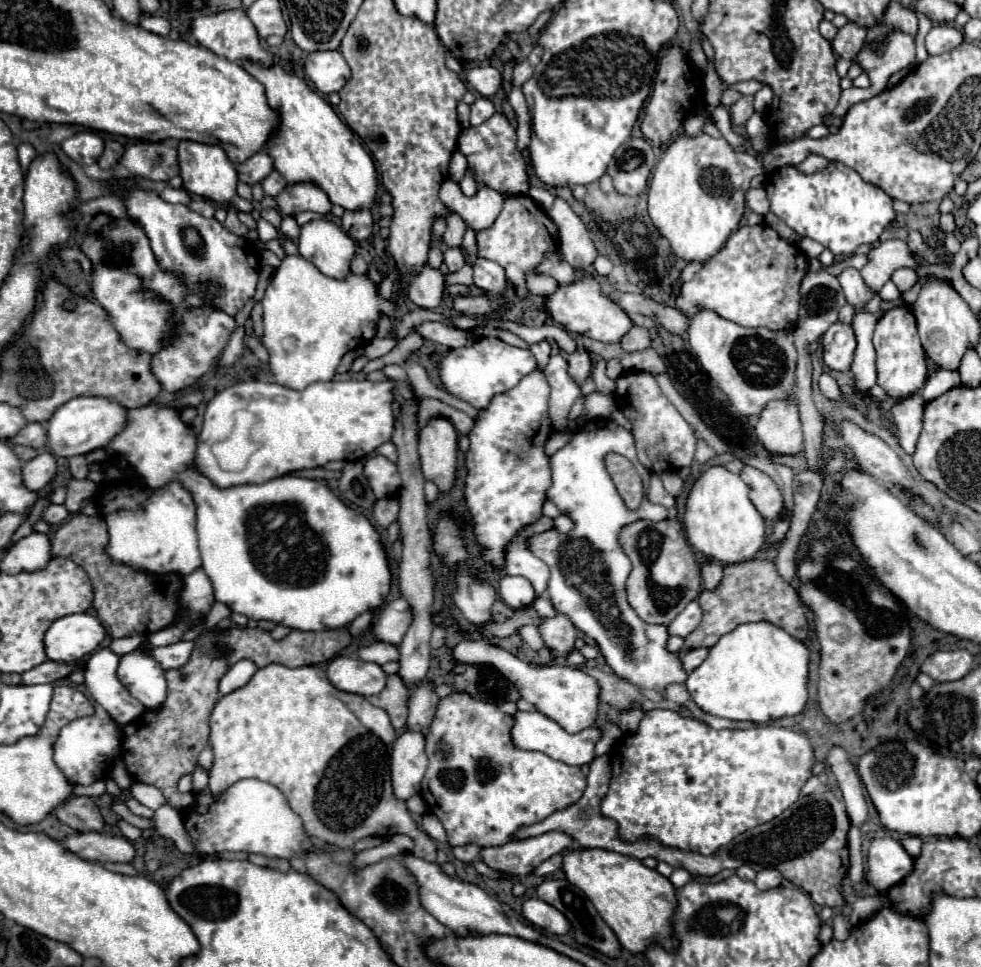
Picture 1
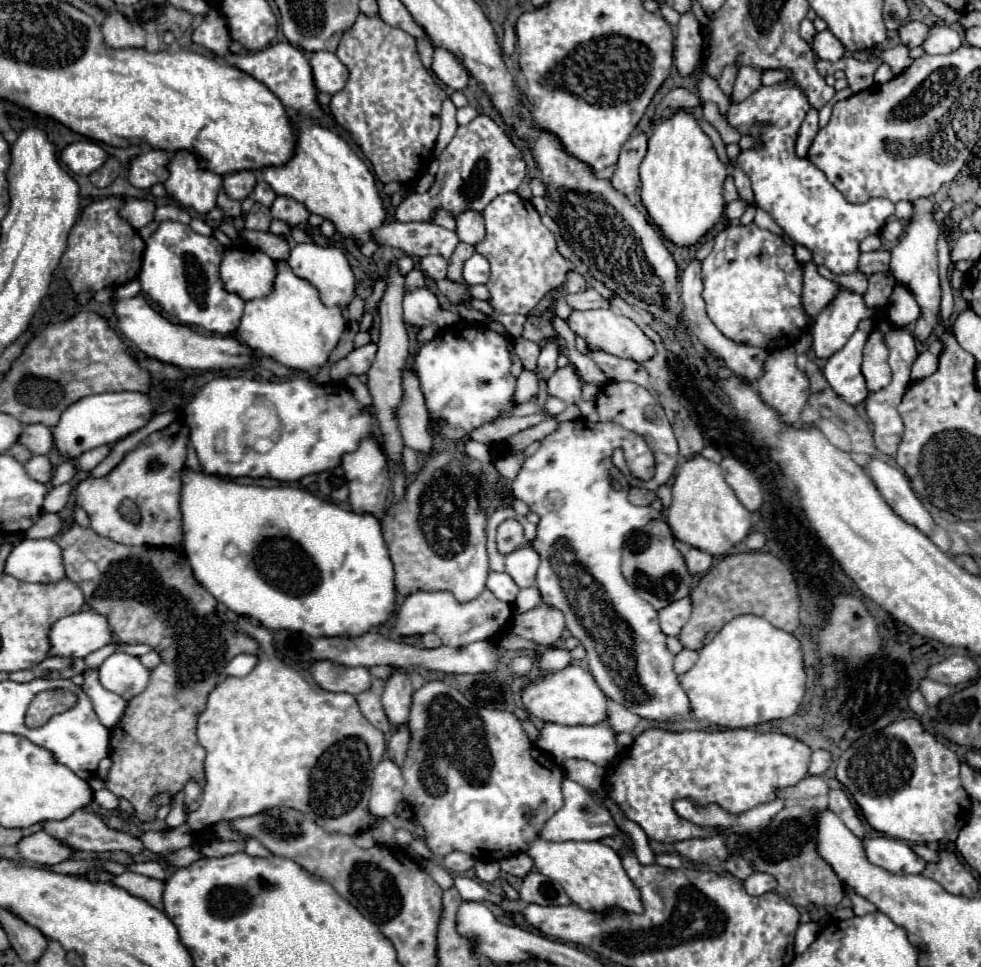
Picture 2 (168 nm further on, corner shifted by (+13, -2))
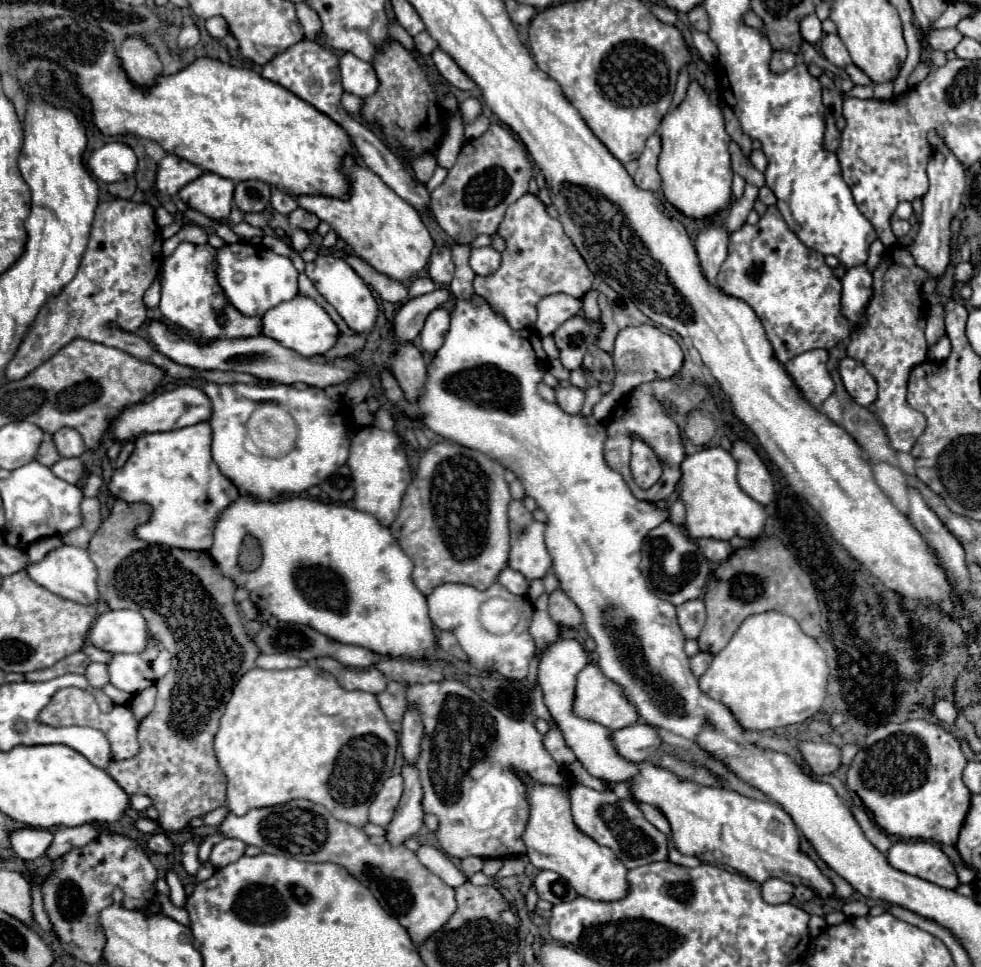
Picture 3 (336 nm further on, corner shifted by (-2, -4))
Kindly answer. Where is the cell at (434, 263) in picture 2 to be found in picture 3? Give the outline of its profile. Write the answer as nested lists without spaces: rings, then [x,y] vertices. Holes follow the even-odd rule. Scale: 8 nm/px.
[[[436,247],[432,251],[432,259],[430,259],[428,271],[430,271],[430,277],[436,283],[450,285],[450,281],[454,279],[454,263],[452,263],[448,247]]]

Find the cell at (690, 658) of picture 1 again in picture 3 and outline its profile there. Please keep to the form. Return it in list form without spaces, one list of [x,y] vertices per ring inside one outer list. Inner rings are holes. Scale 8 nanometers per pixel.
[[[696,653],[694,657],[690,657],[690,669],[692,669],[692,673],[696,675],[696,677],[700,677],[706,669],[708,669],[708,665],[712,663],[712,653]]]

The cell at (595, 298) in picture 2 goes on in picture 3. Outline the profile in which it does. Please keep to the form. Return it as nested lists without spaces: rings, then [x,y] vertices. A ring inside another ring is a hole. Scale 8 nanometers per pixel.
[[[564,293],[548,295],[538,303],[538,321],[536,333],[540,337],[552,335],[564,321],[582,311],[582,301]]]

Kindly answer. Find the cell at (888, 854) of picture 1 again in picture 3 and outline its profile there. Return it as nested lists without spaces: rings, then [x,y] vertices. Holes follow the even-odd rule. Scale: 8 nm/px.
[[[898,841],[888,851],[888,863],[908,875],[916,875],[946,889],[958,883],[950,859],[932,843],[926,841]]]

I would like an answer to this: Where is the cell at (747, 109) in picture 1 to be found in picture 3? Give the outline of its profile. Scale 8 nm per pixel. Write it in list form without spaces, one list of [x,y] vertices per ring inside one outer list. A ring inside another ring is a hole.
[[[774,51],[770,69],[772,73],[784,73],[796,65],[796,55],[794,53],[784,53],[784,51]]]

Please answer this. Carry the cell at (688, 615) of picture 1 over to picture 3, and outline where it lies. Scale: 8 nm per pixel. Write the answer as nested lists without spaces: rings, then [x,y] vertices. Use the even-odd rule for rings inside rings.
[[[694,599],[694,601],[682,603],[680,607],[676,607],[676,611],[678,611],[678,623],[680,623],[684,637],[696,639],[704,627],[704,621],[706,621],[704,603],[700,599]]]

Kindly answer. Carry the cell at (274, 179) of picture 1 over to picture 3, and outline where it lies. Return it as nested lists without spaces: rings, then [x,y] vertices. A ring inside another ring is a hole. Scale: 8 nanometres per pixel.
[[[272,189],[272,199],[270,199],[270,203],[272,203],[272,207],[274,207],[278,213],[282,213],[282,215],[288,215],[290,211],[294,211],[294,209],[298,207],[296,199],[294,199],[290,193],[280,191],[280,189]]]

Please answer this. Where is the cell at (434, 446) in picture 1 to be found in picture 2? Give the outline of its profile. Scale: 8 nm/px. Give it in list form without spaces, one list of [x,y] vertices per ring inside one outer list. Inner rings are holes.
[[[403,371],[403,399],[397,405],[397,423],[403,435],[403,443],[415,451],[431,453],[433,437],[431,437],[431,419],[425,409],[423,393],[419,387],[419,379],[413,371]]]

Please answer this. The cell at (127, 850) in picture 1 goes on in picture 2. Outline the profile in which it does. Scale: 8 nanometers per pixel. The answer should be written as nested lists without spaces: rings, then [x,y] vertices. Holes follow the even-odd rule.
[[[37,831],[33,835],[23,837],[17,845],[19,861],[39,863],[39,865],[55,865],[71,857],[71,849],[57,839],[49,837],[45,831]]]

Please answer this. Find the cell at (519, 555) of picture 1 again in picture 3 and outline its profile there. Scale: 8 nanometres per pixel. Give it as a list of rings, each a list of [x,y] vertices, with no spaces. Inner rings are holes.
[[[510,501],[510,561],[508,565],[528,581],[544,579],[552,569],[552,559],[544,545],[546,525],[536,521],[522,501]]]

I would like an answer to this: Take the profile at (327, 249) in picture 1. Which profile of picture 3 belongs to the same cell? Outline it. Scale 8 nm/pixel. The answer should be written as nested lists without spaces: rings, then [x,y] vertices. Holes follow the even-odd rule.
[[[318,255],[312,263],[306,263],[306,275],[310,277],[310,281],[314,283],[318,293],[348,323],[348,327],[352,327],[360,335],[368,335],[372,331],[374,321],[376,321],[376,313],[378,313],[376,299],[374,299],[370,287],[362,281],[362,277],[344,259],[332,257],[332,255]]]

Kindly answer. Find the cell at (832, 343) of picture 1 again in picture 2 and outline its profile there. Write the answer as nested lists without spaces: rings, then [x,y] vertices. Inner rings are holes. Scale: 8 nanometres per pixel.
[[[841,287],[811,327],[815,355],[829,359],[837,349],[845,345],[845,341],[849,341],[861,319],[875,319],[881,315],[881,307],[869,309],[859,293]]]

